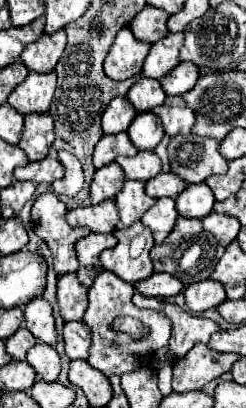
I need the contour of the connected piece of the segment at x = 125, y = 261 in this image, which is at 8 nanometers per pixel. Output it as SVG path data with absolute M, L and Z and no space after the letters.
M136 223L128 229L114 231L114 235L118 239L118 245L100 253L102 267L106 271L112 271L114 275L118 275L120 279L124 279L128 283L148 279L154 273L154 265L152 265L152 259L150 259L150 249L142 247L142 251L136 257L130 257L132 239L136 239L142 233L150 233L150 229L144 227L142 223Z

